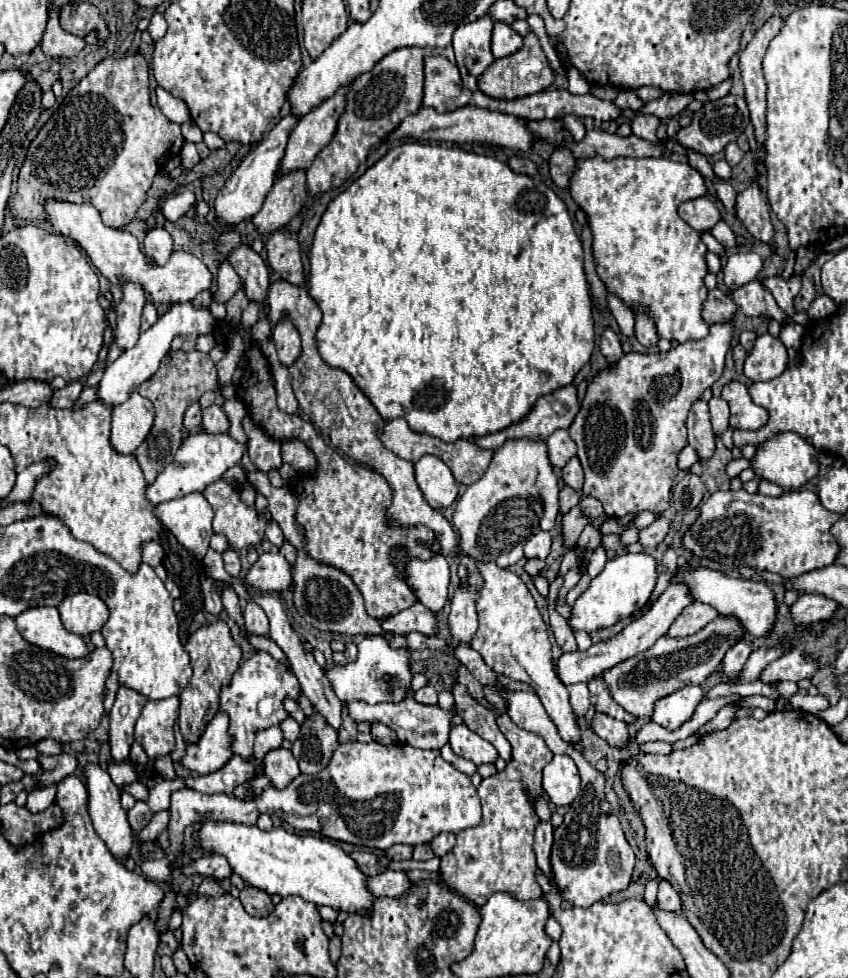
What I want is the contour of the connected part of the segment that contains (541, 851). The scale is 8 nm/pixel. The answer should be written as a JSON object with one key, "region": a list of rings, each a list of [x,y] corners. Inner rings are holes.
{"region":[[[546,820],[538,822],[538,828],[534,832],[534,852],[536,852],[536,860],[538,866],[542,868],[542,872],[552,880],[552,870],[550,870],[550,848],[552,848],[552,832],[554,826]]]}

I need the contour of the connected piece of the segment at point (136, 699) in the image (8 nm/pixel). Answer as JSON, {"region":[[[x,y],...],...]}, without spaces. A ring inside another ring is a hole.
{"region":[[[120,686],[116,692],[114,706],[108,714],[110,718],[110,748],[112,760],[122,762],[130,754],[134,742],[134,724],[146,704],[146,698],[132,688]]]}

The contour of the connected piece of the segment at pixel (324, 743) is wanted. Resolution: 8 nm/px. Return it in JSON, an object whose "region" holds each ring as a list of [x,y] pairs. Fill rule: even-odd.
{"region":[[[312,708],[312,716],[300,724],[300,736],[292,744],[292,754],[304,774],[318,774],[328,766],[330,756],[338,748],[336,730],[326,724],[324,716]]]}

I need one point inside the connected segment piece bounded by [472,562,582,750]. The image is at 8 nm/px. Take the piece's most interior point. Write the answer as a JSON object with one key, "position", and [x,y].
{"position":[512,638]}

